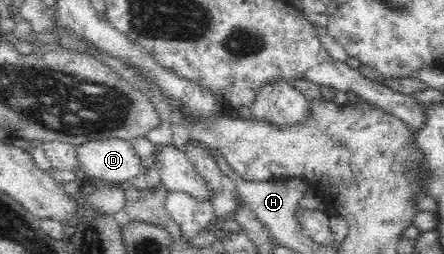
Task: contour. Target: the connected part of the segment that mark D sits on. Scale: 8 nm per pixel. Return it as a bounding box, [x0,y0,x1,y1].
[75,138,143,184]

